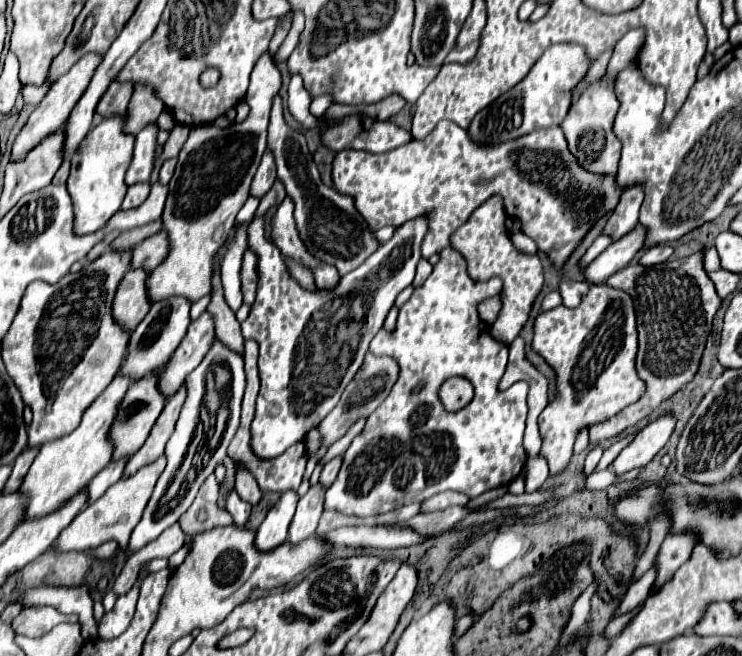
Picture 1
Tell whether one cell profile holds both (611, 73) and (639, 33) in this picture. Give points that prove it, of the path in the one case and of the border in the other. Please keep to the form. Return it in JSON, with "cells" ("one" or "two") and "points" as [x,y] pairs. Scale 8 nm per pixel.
{"cells":"one","points":[[625,53]]}

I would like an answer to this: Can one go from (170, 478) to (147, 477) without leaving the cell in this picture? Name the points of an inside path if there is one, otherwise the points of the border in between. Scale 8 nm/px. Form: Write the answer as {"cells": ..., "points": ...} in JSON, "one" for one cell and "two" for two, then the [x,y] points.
{"cells":"two","points":[[127,552],[131,533],[141,520],[153,489],[161,473],[165,470],[166,457],[164,456]]}

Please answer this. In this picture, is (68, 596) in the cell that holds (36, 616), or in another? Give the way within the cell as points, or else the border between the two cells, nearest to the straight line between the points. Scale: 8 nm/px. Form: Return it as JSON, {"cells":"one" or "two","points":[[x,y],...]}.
{"cells":"two","points":[[23,608],[51,606],[57,609],[57,611],[60,611],[62,614],[76,614],[76,616],[78,616],[78,622]]}

